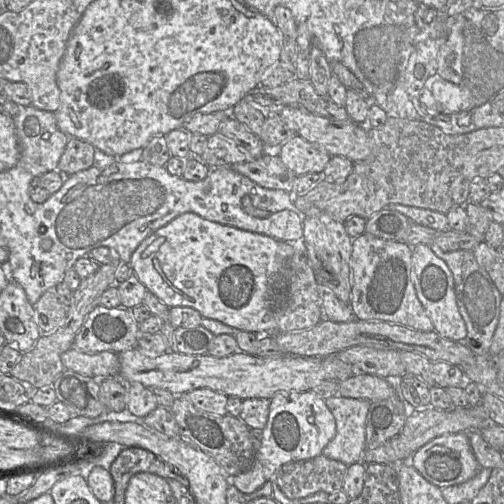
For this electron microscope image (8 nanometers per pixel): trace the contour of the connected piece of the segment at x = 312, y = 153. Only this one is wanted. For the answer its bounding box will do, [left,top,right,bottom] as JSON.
[278,135,331,177]

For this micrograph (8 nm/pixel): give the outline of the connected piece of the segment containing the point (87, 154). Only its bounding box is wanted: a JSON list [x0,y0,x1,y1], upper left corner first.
[57,138,96,176]

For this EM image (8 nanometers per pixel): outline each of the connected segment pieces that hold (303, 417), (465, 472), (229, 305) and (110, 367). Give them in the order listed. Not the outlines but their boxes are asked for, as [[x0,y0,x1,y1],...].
[[230,391,336,494],[410,432,482,489],[129,212,296,335],[61,347,120,379]]

